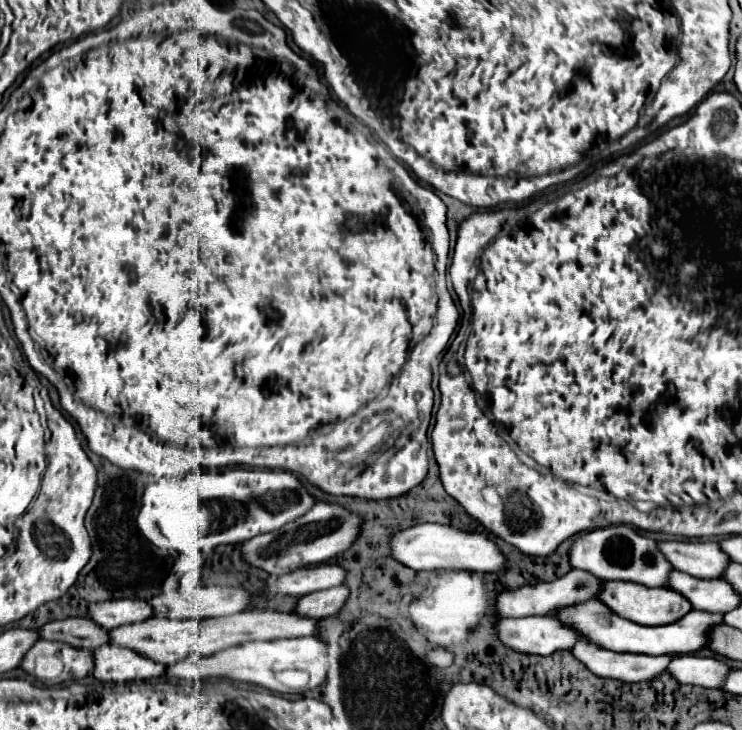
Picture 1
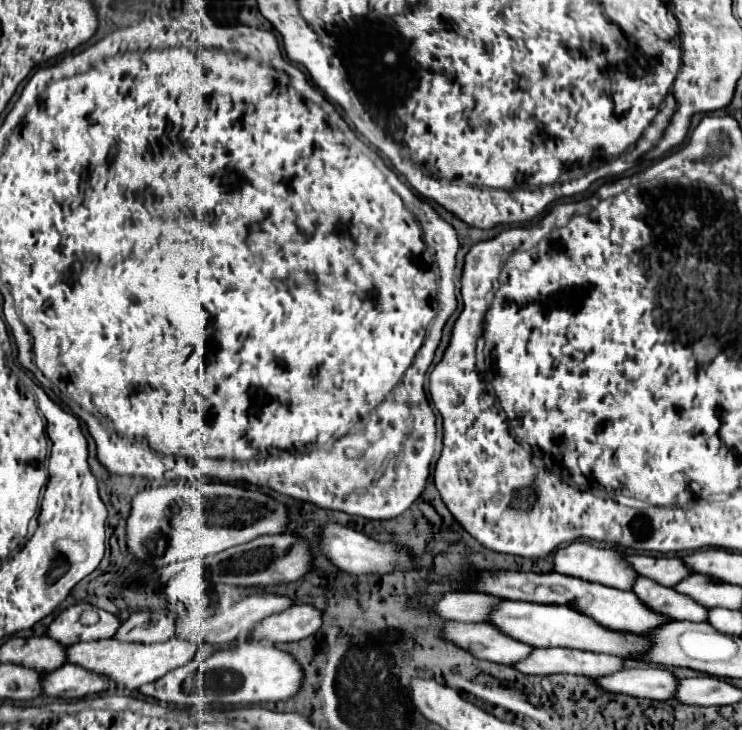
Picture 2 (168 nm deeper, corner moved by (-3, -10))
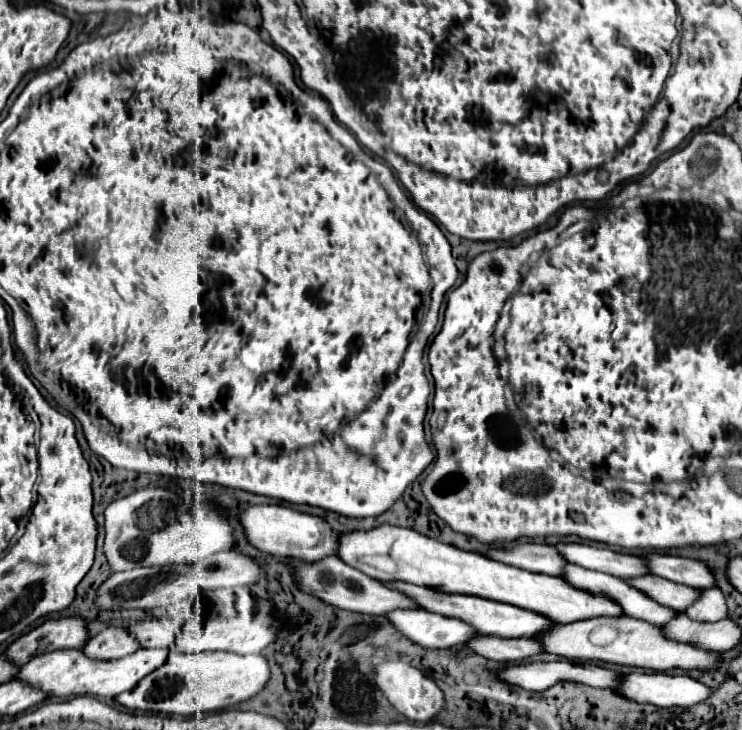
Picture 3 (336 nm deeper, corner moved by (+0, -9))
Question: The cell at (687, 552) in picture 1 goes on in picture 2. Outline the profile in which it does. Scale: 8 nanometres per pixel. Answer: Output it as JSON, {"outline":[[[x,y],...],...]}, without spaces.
{"outline":[[[631,555],[627,559],[641,577],[653,579],[655,583],[663,583],[667,587],[677,585],[681,579],[691,575],[685,563],[677,557],[649,557],[649,555]]]}

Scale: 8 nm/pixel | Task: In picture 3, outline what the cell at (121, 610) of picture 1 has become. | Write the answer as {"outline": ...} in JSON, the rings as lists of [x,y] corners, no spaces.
{"outline":[[[62,616],[46,620],[38,628],[20,636],[8,646],[6,656],[18,664],[30,662],[34,656],[62,650],[62,648],[84,648],[90,640],[88,620],[84,616]]]}

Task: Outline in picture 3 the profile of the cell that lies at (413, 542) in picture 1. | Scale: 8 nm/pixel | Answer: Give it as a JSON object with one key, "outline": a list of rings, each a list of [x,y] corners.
{"outline":[[[250,506],[240,516],[246,536],[262,552],[276,556],[292,556],[306,562],[318,562],[324,556],[336,556],[340,534],[320,516],[302,514],[284,506]]]}

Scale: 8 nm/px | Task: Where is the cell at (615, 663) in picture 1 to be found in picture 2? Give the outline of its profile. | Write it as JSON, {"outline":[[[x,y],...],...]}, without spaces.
{"outline":[[[549,647],[549,649],[531,651],[531,657],[523,659],[523,663],[513,663],[511,667],[515,667],[525,675],[573,673],[573,675],[599,677],[623,669],[623,661],[615,655],[605,655],[605,653]]]}

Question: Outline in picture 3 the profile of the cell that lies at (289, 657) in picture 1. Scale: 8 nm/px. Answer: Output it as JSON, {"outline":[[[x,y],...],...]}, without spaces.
{"outline":[[[172,652],[168,662],[160,670],[142,678],[136,688],[116,696],[116,700],[128,710],[150,710],[150,712],[168,712],[168,714],[200,714],[214,712],[240,702],[250,700],[270,682],[268,660],[260,654],[234,654],[234,652],[198,652],[184,654]]]}

